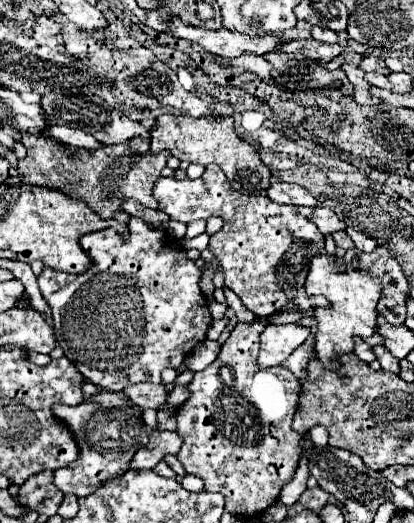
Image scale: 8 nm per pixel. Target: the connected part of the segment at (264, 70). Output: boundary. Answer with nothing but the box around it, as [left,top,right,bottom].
[217,53,275,85]

